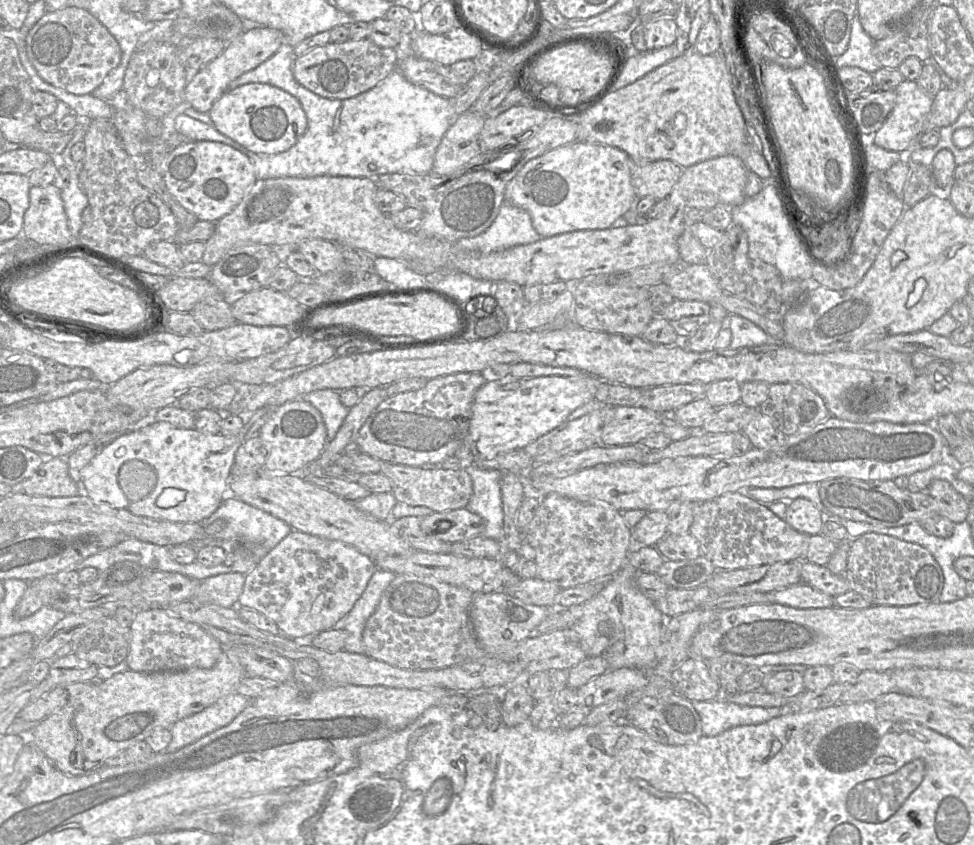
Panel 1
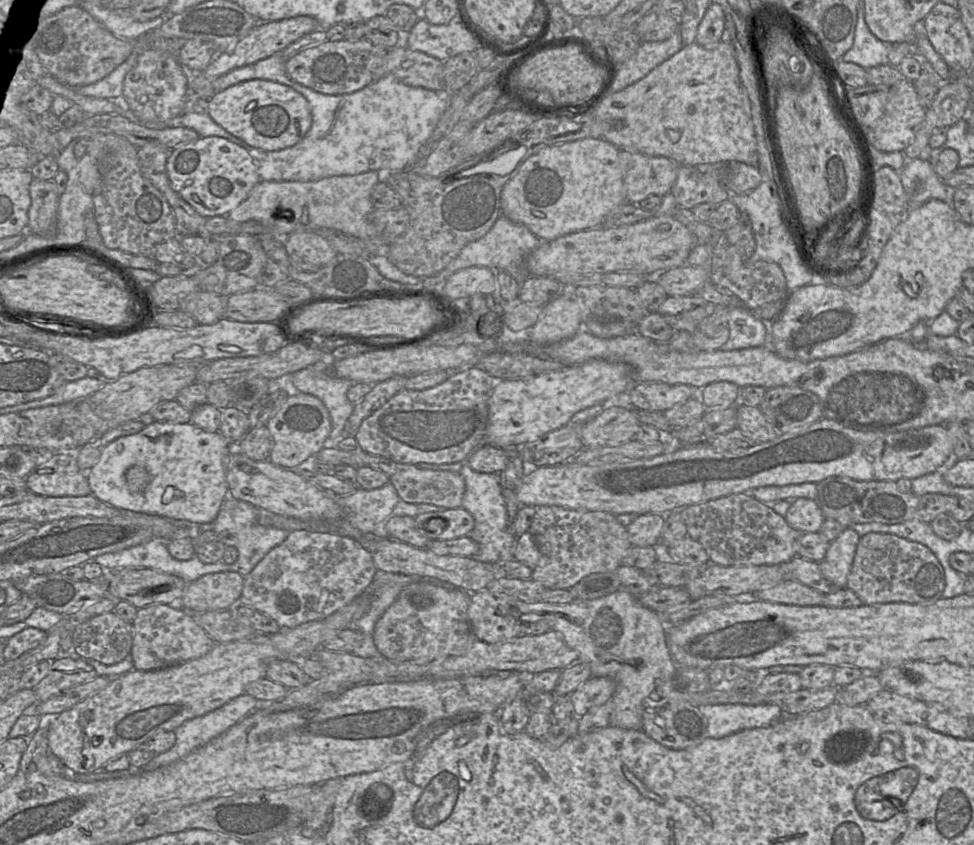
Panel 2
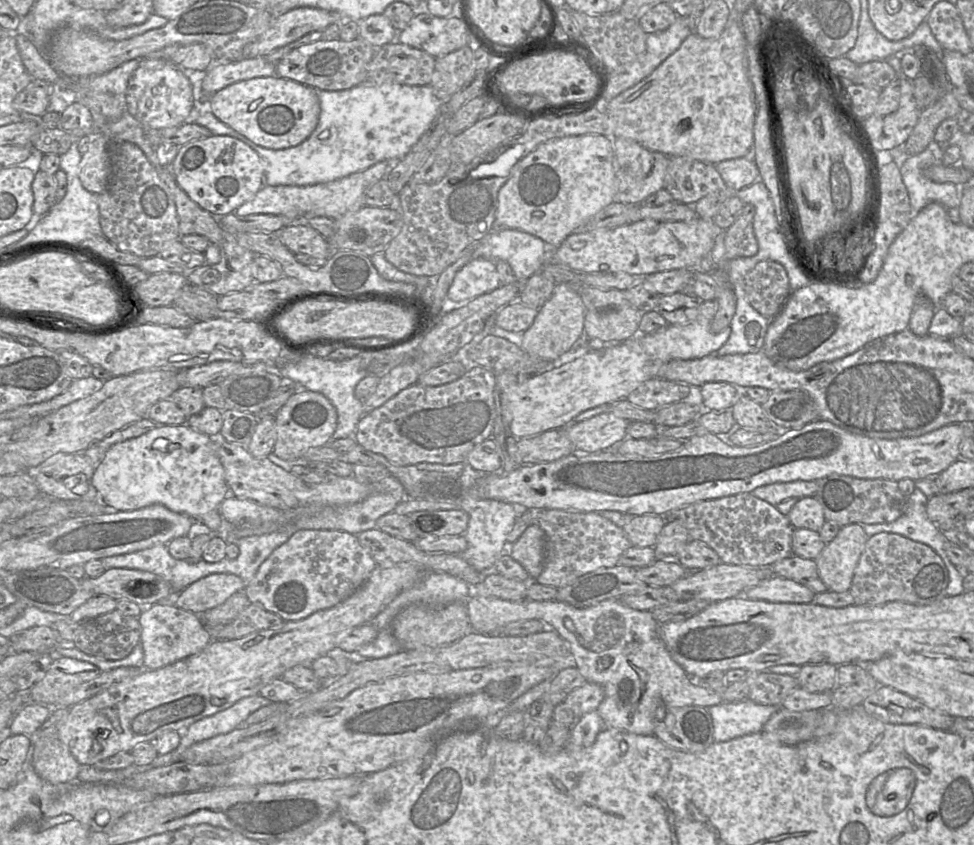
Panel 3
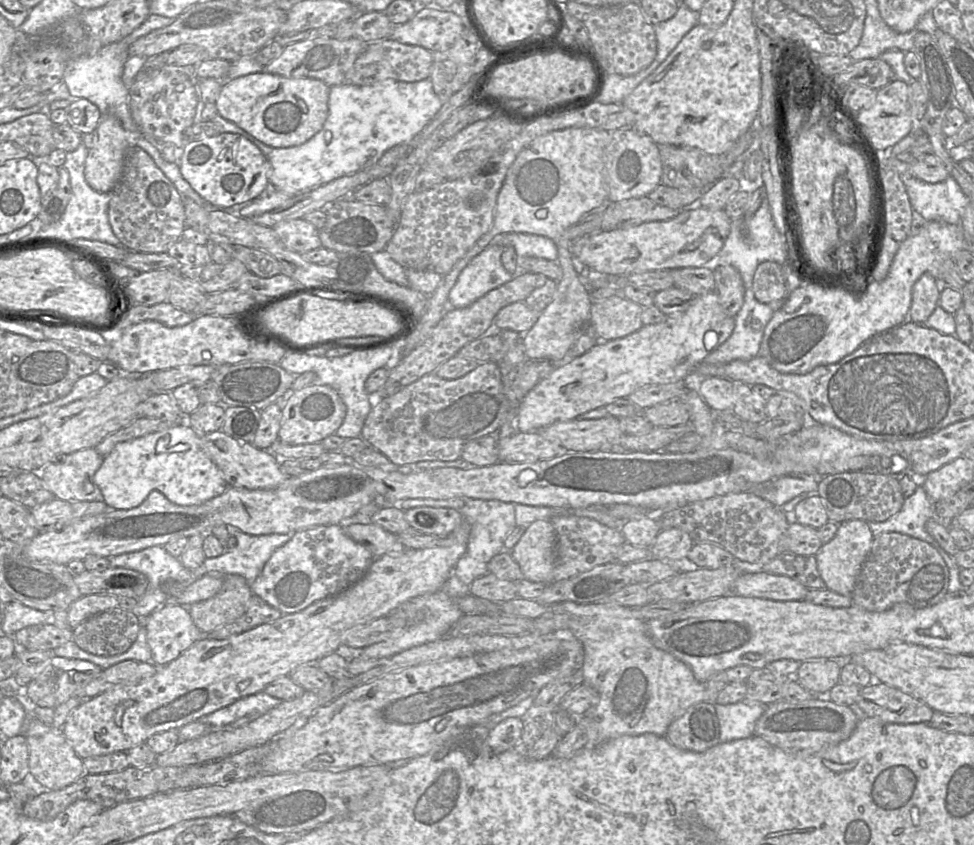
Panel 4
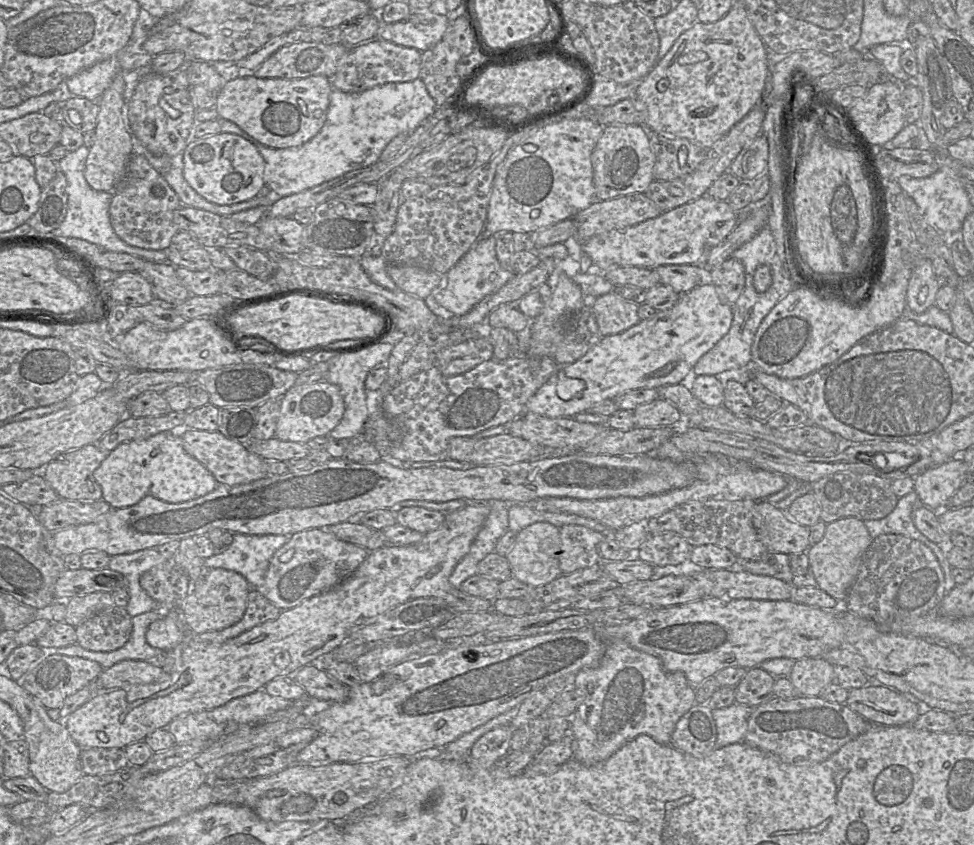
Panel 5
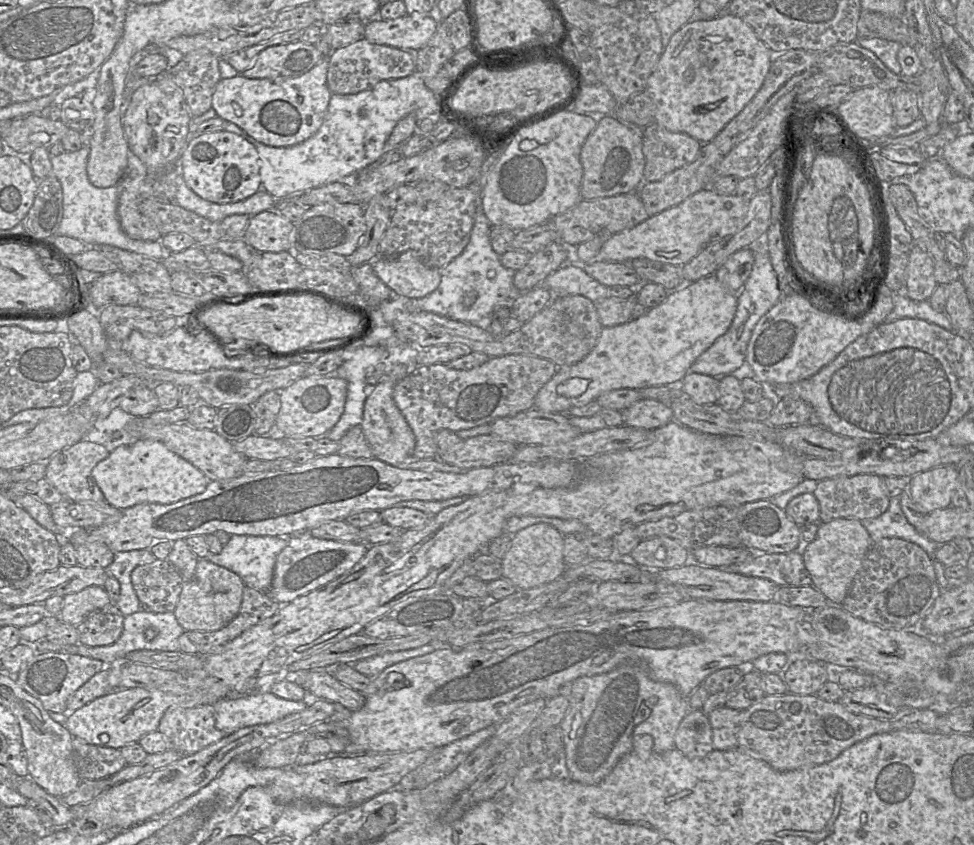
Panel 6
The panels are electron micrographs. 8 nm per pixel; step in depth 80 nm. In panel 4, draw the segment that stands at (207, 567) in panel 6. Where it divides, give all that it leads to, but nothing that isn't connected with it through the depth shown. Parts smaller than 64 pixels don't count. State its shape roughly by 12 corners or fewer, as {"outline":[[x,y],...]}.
{"outline":[[224,576],[213,597],[188,606],[204,634],[235,621],[252,596],[247,580]]}

